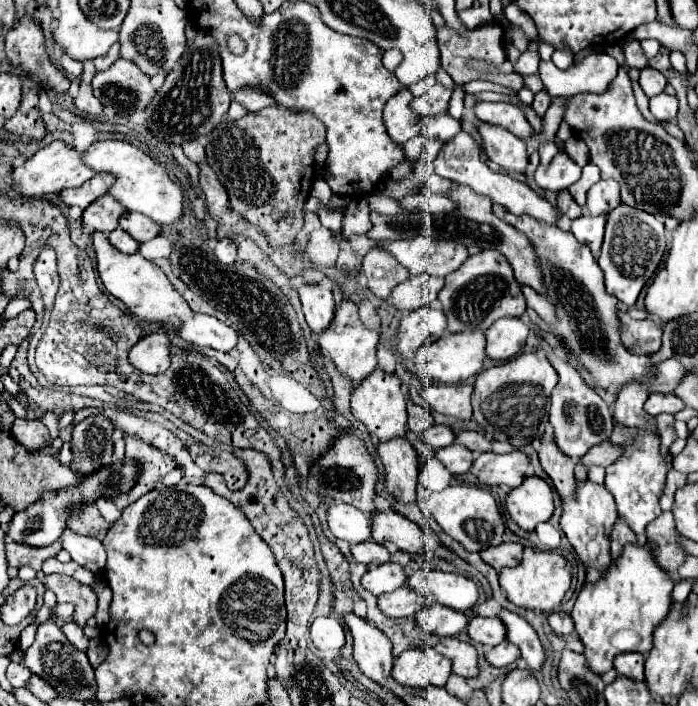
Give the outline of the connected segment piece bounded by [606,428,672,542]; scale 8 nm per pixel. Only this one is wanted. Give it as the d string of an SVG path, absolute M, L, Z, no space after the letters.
M614 428L614 436L610 438L612 444L622 448L622 456L606 468L606 490L614 496L616 508L620 518L630 526L630 530L638 536L642 542L644 528L654 519L662 514L658 498L666 484L666 472L672 468L672 464L664 462L660 458L658 444L660 440L656 436L642 436L640 442L632 442L624 432L624 428Z

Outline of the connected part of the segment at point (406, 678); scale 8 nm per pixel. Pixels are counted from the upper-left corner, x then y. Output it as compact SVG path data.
M432 646L402 652L392 668L392 678L408 688L444 686L450 674L450 660L440 656Z

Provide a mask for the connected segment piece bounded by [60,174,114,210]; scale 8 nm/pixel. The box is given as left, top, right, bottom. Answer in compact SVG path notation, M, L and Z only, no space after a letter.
M96 174L94 178L86 180L82 186L66 188L64 192L60 192L60 200L64 202L64 206L78 206L84 210L86 204L92 204L96 198L106 194L112 182L114 180L110 174Z

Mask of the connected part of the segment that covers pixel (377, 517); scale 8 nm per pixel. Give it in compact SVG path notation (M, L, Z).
M376 510L372 514L372 538L378 544L392 542L408 554L424 554L428 560L436 560L436 548L442 546L430 532L392 510Z

